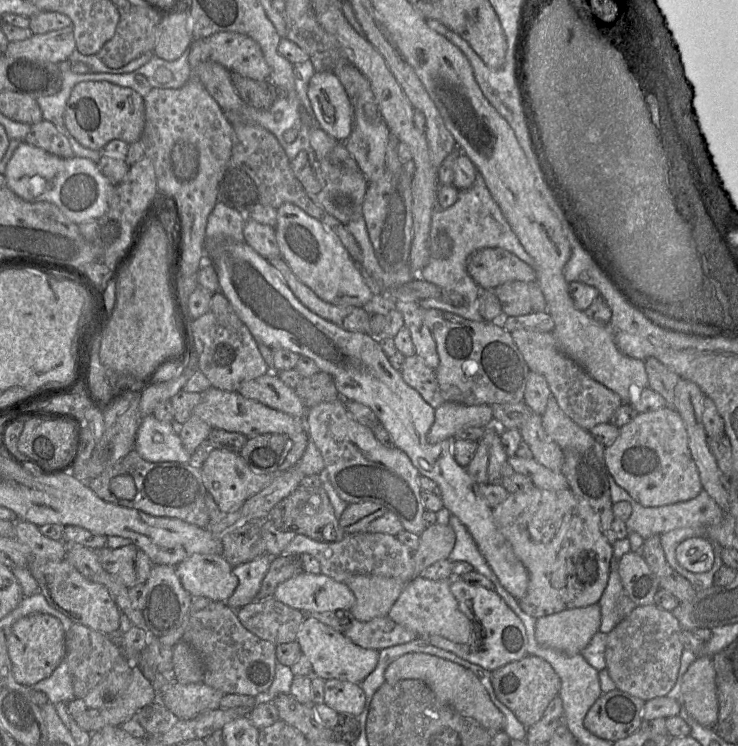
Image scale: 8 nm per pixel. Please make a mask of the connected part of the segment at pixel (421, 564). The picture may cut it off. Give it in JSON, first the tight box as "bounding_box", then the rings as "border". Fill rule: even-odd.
{"bounding_box":[412,523,455,575],"border":[[[435,523],[419,535],[419,546],[412,552],[415,575],[428,566],[448,559],[455,544],[455,533],[449,524]]]}

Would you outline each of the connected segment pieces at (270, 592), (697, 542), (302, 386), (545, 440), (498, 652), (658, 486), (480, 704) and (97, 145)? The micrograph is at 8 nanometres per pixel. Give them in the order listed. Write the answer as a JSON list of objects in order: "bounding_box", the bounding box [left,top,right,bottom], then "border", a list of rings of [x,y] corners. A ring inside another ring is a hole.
[{"bounding_box":[255,554,303,600],"border":[[[299,554],[272,557],[269,570],[264,577],[255,600],[273,597],[277,586],[303,572],[302,559]]]},{"bounding_box":[675,538,714,573],"border":[[[688,538],[676,547],[675,556],[684,569],[693,573],[706,572],[714,563],[714,546],[707,538]]]},{"bounding_box":[295,371,340,408],"border":[[[323,371],[303,377],[296,386],[295,392],[306,408],[340,398],[332,376]]]},{"bounding_box":[520,413,563,472],"border":[[[531,413],[520,428],[522,441],[531,449],[532,458],[555,472],[561,472],[563,451],[545,432],[542,415]]]},{"bounding_box":[429,578,528,672],"border":[[[452,578],[450,590],[457,600],[459,610],[473,623],[477,633],[474,643],[456,643],[439,635],[429,636],[429,643],[451,652],[459,658],[492,672],[528,655],[525,626],[494,589],[472,586],[460,578]],[[482,632],[482,634],[481,634]]]},{"bounding_box":[604,407,703,507],"border":[[[665,407],[639,413],[631,422],[620,427],[618,438],[604,449],[604,461],[614,481],[645,507],[684,502],[695,498],[703,490],[699,472],[689,450],[686,427],[674,408]]]},{"bounding_box":[385,653,505,730],"border":[[[408,653],[393,661],[386,669],[385,682],[396,683],[406,679],[424,682],[441,700],[461,715],[473,719],[490,730],[504,730],[505,717],[492,703],[479,679],[468,669],[451,661],[425,653]]]},{"bounding_box":[63,81,145,151],"border":[[[83,81],[72,89],[63,118],[66,128],[81,145],[103,151],[114,139],[128,144],[140,140],[145,126],[144,98],[132,88],[108,81]]]}]

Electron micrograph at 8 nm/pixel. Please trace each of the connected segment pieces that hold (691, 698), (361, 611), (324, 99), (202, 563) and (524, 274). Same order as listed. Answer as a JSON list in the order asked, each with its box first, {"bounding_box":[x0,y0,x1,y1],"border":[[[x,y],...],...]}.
[{"bounding_box":[680,655,719,728],"border":[[[699,655],[680,678],[682,708],[701,726],[714,728],[719,712],[711,657]]]},{"bounding_box":[344,574,406,621],"border":[[[369,574],[351,576],[344,583],[354,593],[355,605],[350,610],[350,613],[359,621],[370,621],[377,617],[387,616],[406,585],[406,583],[396,578]]]},{"bounding_box":[307,72,353,142],"border":[[[315,72],[307,95],[322,130],[338,142],[345,142],[353,128],[352,102],[334,72]]]},{"bounding_box":[175,554,239,602],"border":[[[193,554],[175,568],[184,589],[189,592],[193,598],[206,597],[212,602],[226,602],[233,595],[239,584],[237,576],[232,572],[233,567],[221,554]]]},{"bounding_box":[467,248,535,290],"border":[[[483,248],[467,259],[467,273],[482,289],[493,290],[512,281],[534,282],[535,270],[503,248]]]}]

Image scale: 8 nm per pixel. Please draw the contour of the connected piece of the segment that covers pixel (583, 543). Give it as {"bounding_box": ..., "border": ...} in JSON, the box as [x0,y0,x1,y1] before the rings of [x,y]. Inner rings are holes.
{"bounding_box":[492,487,613,618],"border":[[[533,487],[527,492],[509,493],[502,503],[492,508],[492,515],[498,530],[510,543],[514,554],[523,563],[529,575],[526,594],[518,600],[524,612],[539,618],[599,602],[608,584],[613,546],[603,534],[599,515],[586,501],[579,499],[569,488],[553,491]],[[582,551],[594,551],[597,555],[598,575],[590,584],[582,583],[576,574],[576,558]]]}

